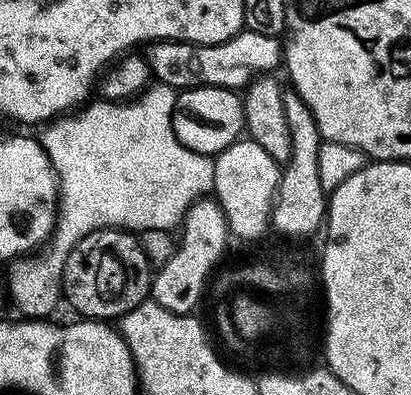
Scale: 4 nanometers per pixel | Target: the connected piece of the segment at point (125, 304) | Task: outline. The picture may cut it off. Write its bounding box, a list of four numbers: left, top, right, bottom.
[60,227,154,321]

